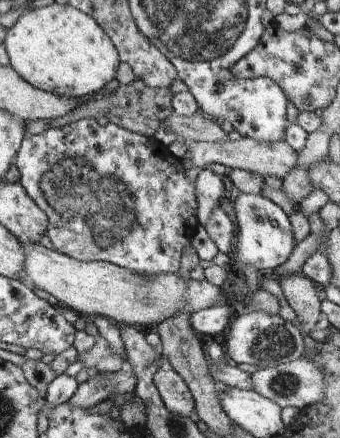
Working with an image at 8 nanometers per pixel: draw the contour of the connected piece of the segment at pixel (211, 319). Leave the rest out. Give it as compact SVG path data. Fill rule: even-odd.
M223 304L199 310L186 319L199 337L214 339L223 335L234 316L232 307L229 304Z

